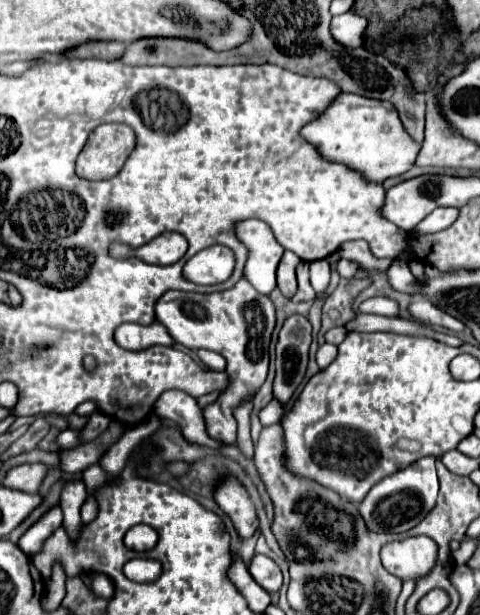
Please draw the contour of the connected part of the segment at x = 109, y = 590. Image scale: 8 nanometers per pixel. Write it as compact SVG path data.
M96 573L91 580L91 592L95 596L102 595L102 598L111 598L114 594L113 581L102 573Z

